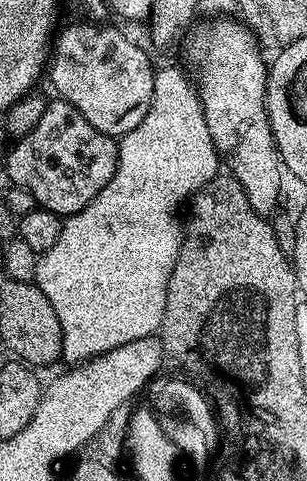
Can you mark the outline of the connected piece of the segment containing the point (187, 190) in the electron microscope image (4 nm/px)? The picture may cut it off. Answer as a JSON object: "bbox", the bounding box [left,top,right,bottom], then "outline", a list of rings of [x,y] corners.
{"bbox":[33,68,220,363],"outline":[[[174,68],[159,69],[155,73],[153,100],[148,108],[147,115],[144,116],[136,128],[123,135],[118,142],[118,167],[112,176],[112,180],[108,180],[108,184],[96,196],[96,200],[92,200],[92,204],[88,204],[88,208],[69,215],[63,221],[62,231],[56,240],[56,244],[52,244],[52,248],[45,250],[37,259],[33,281],[48,296],[48,300],[51,301],[56,314],[59,316],[60,328],[63,329],[62,358],[65,361],[68,360],[67,363],[81,363],[83,360],[89,360],[97,355],[107,354],[112,348],[135,342],[141,338],[151,337],[161,331],[162,317],[164,316],[166,297],[168,296],[168,280],[172,276],[172,268],[176,264],[176,256],[182,247],[184,222],[181,217],[178,219],[178,213],[181,210],[183,213],[188,200],[193,199],[194,195],[202,187],[207,186],[213,178],[219,177],[219,174],[220,159],[214,151],[214,145],[206,127],[206,120],[201,112],[201,102],[196,95],[193,83],[191,81],[189,83],[187,78]]]}

